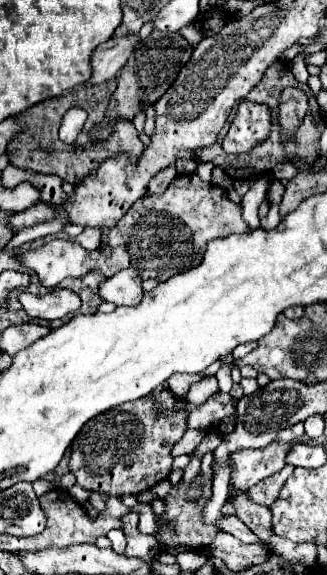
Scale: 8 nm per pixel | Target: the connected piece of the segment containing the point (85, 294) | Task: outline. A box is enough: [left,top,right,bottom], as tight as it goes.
[61,270,105,314]

